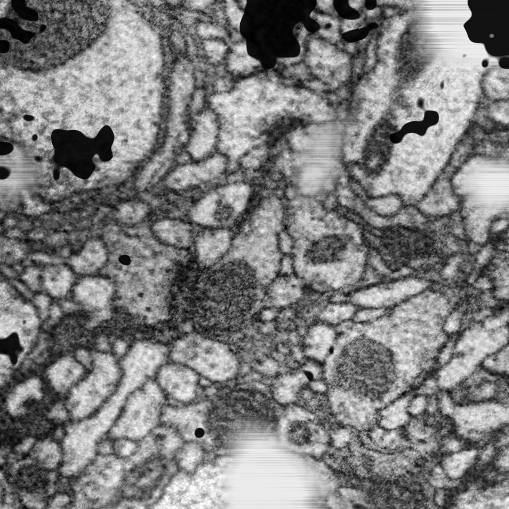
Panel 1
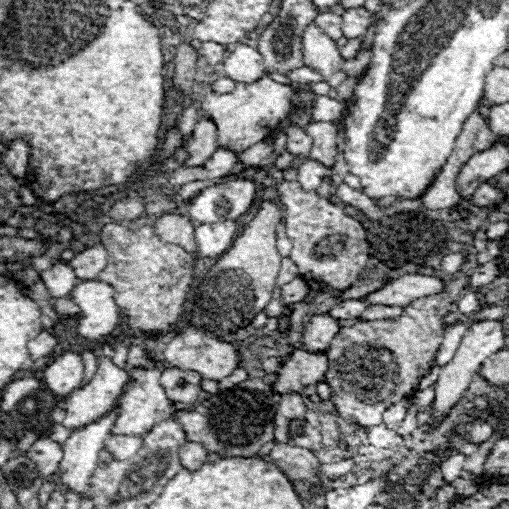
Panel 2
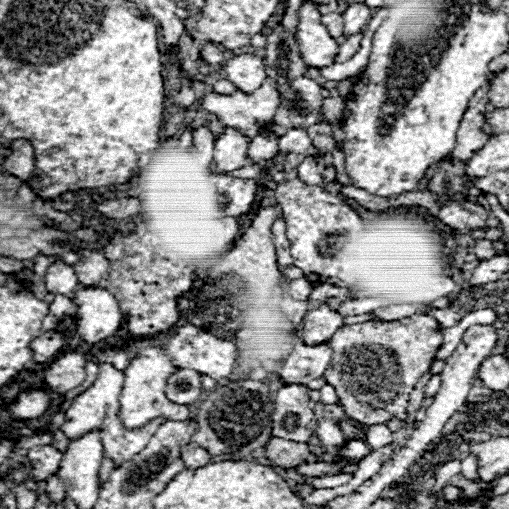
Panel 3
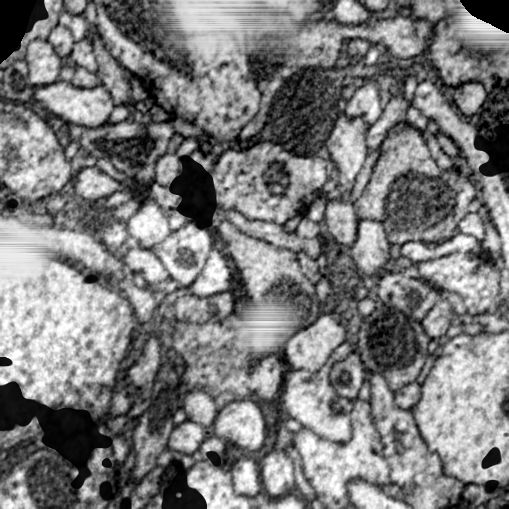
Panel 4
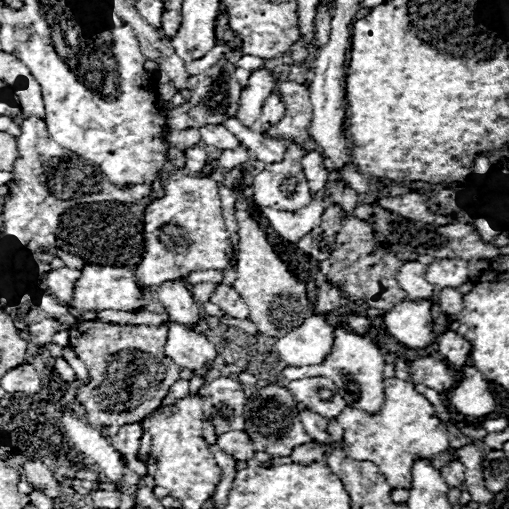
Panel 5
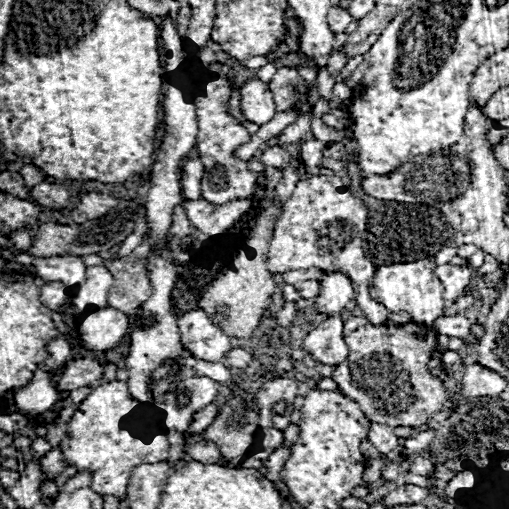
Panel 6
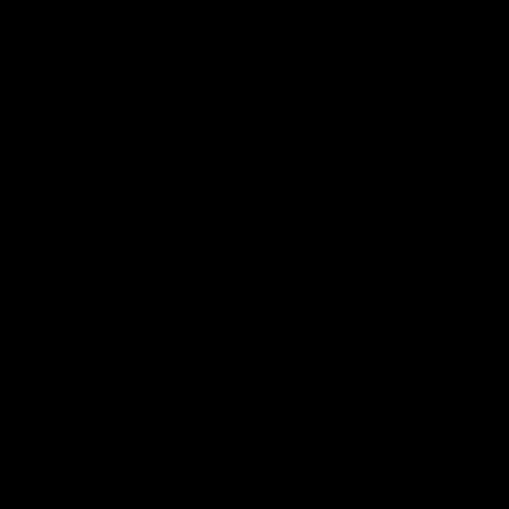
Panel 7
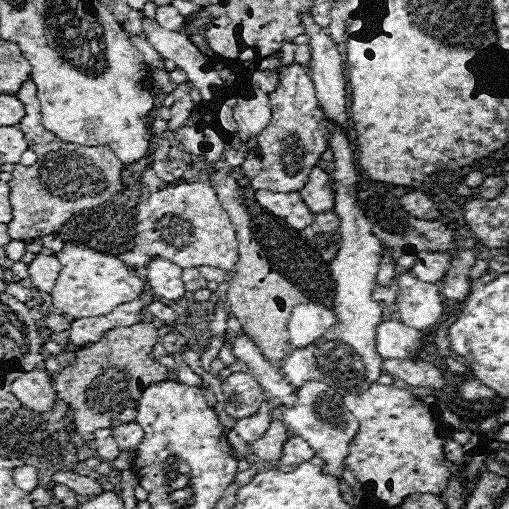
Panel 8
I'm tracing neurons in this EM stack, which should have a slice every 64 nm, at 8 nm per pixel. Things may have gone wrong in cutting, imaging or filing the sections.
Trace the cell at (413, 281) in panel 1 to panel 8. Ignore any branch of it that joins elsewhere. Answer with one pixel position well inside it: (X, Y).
(43, 271)

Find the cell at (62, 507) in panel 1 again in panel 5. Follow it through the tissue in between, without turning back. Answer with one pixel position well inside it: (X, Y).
(453, 472)

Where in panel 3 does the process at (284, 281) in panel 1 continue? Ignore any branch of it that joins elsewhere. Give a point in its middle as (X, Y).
(300, 289)

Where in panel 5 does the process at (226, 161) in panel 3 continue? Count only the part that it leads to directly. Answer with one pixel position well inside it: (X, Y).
(271, 151)

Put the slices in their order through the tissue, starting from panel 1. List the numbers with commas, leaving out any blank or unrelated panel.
1, 2, 3, 4, 5, 6, 8

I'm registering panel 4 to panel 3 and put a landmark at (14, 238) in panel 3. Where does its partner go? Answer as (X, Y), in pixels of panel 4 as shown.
(132, 462)

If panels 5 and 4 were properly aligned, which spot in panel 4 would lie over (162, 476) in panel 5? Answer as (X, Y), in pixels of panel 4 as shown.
(494, 272)

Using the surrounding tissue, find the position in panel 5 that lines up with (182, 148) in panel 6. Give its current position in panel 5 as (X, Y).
(326, 148)

